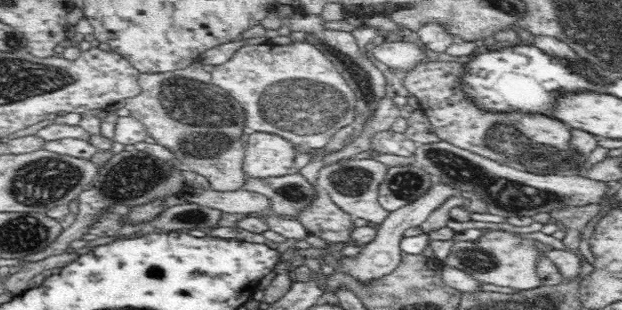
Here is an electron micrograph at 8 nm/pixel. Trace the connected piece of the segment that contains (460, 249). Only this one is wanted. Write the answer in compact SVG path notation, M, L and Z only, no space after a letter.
M498 230L482 234L477 241L454 242L445 260L446 266L460 269L481 283L526 290L541 286L537 274L538 259L539 252L532 241Z

